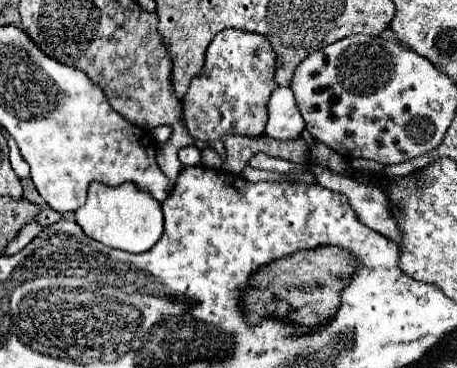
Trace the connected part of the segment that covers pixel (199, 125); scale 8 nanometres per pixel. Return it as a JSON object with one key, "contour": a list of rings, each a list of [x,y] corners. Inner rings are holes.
{"contour":[[[224,29],[208,45],[202,73],[192,79],[182,99],[184,123],[198,141],[218,141],[228,135],[258,137],[268,123],[268,101],[274,89],[276,53],[270,41],[258,33]]]}

